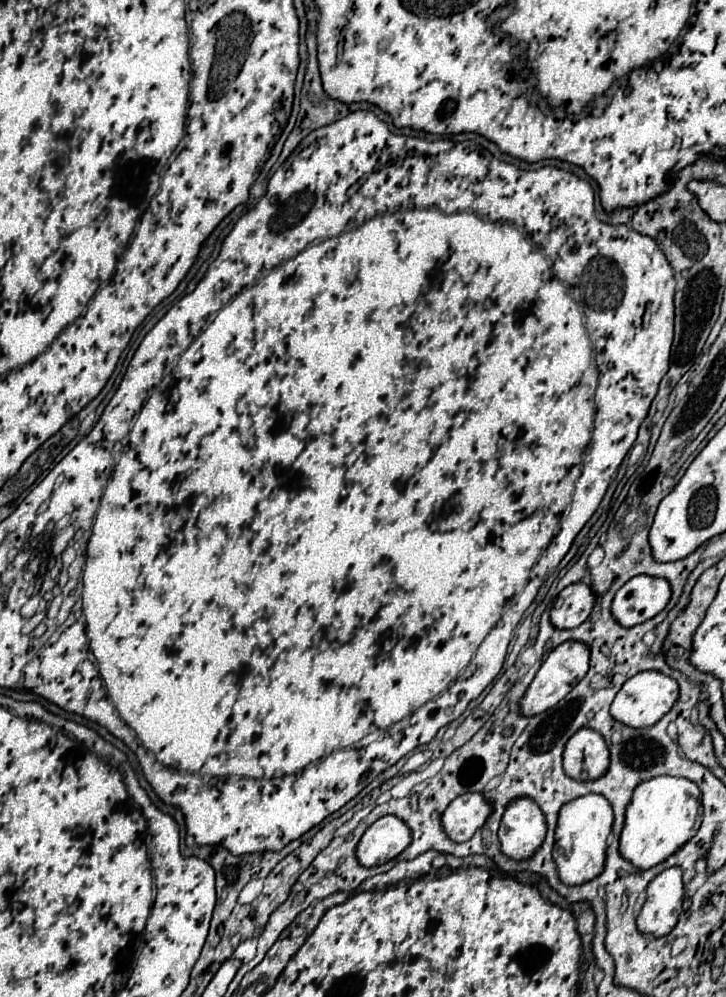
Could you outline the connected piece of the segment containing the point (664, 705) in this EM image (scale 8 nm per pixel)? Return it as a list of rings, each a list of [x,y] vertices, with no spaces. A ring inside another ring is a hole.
[[[656,670],[638,672],[636,676],[628,678],[624,682],[624,686],[620,688],[620,692],[616,694],[616,698],[612,702],[610,714],[626,726],[648,728],[648,726],[656,724],[674,706],[676,700],[678,700],[678,684],[676,684],[674,678],[670,678],[662,672],[656,672]]]

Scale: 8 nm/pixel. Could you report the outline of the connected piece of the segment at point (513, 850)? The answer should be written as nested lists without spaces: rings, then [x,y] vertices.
[[[532,798],[512,800],[500,820],[500,848],[506,856],[514,860],[530,858],[536,848],[544,842],[546,820],[542,810]]]

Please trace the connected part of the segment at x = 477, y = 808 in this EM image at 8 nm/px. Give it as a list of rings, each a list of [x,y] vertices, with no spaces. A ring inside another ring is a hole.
[[[468,792],[454,798],[442,814],[442,828],[454,842],[466,842],[480,830],[490,814],[490,804],[478,792]]]

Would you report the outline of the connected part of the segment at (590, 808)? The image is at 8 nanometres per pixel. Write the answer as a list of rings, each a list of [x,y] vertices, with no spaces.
[[[586,794],[566,802],[558,812],[554,862],[564,884],[584,884],[594,880],[606,864],[606,838],[612,832],[612,806],[602,794]]]

